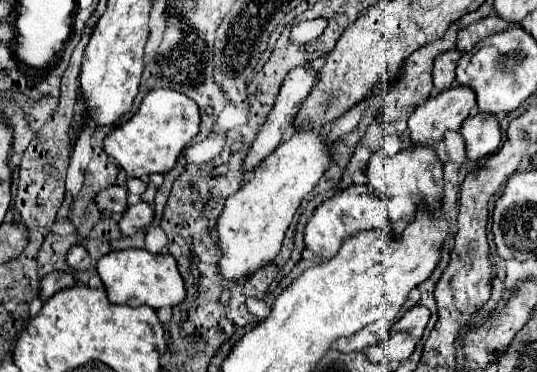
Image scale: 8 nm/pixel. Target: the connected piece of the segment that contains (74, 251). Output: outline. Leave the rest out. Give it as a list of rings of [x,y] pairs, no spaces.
[[[72,244],[72,248],[66,254],[66,264],[74,272],[86,272],[90,268],[90,254],[82,244]]]

